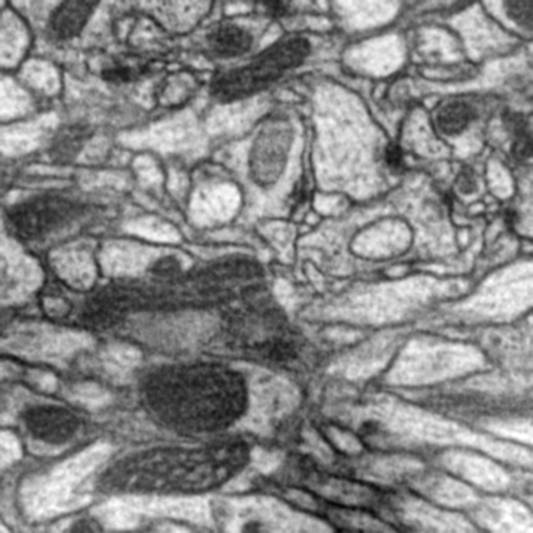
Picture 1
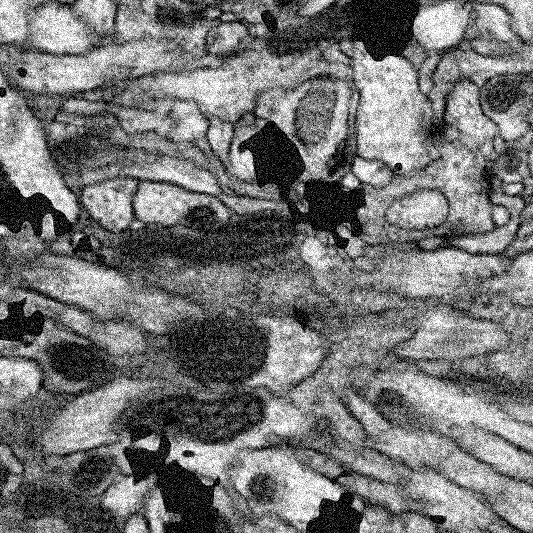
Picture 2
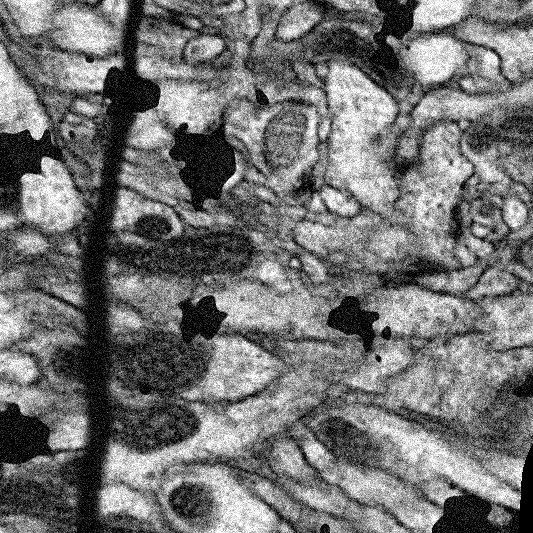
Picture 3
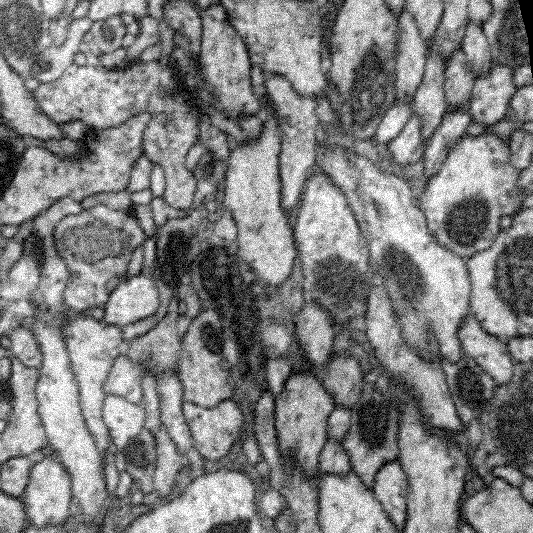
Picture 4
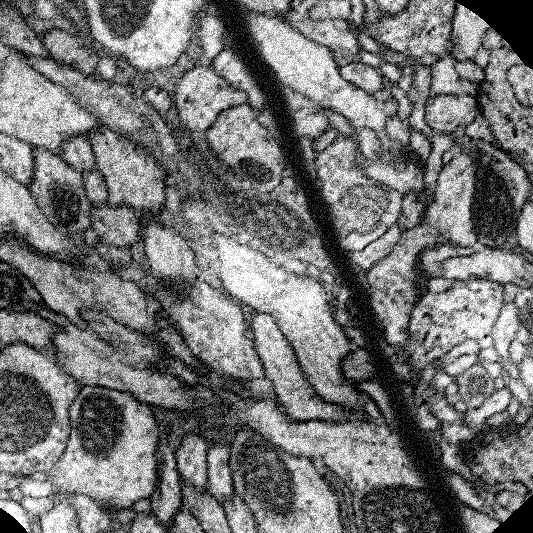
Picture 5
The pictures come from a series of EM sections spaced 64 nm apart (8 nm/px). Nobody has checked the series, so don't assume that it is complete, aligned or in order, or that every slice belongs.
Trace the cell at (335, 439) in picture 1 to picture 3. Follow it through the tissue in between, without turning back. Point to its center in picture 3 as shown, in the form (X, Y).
(318, 456)

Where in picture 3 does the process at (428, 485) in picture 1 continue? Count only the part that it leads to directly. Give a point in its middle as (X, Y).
(427, 520)

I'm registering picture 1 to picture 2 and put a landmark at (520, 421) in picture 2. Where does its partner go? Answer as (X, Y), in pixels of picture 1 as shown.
(505, 439)

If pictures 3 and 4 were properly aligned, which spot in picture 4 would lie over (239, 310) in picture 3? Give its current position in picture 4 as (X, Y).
(270, 242)

